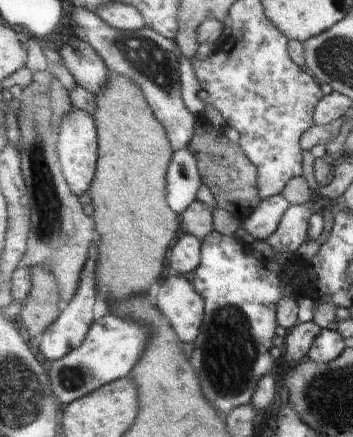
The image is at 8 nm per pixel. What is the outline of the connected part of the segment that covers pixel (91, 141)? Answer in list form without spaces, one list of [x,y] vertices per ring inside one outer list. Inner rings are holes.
[[[71,105],[72,107],[61,116],[59,132],[56,133],[56,149],[59,151],[64,177],[68,179],[72,191],[79,197],[89,190],[96,171],[98,136],[92,114]]]

